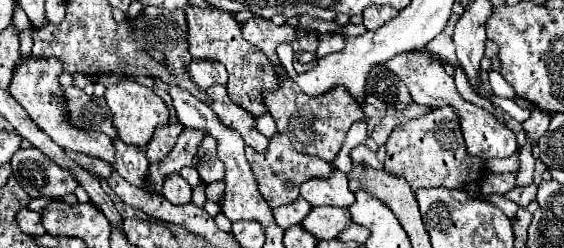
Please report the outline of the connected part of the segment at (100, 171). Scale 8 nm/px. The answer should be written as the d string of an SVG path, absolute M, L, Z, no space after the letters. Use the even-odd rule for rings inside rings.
M65 151L73 161L77 161L85 171L93 173L97 179L105 179L109 177L109 173L113 171L109 163L103 163L101 159L97 157L91 157L91 155L83 155L83 153L75 153L75 151Z

